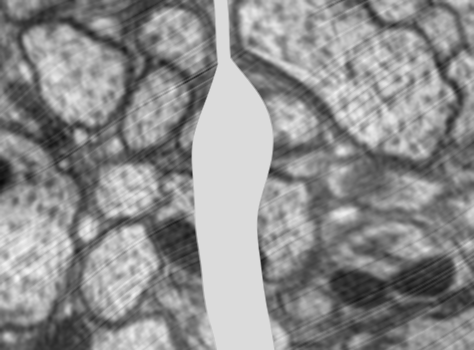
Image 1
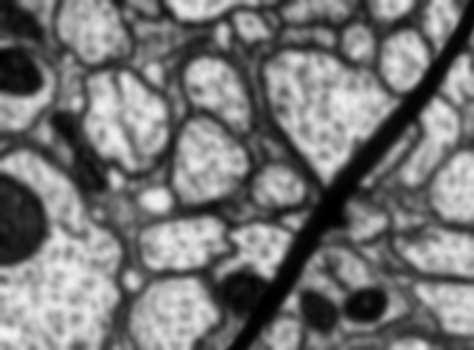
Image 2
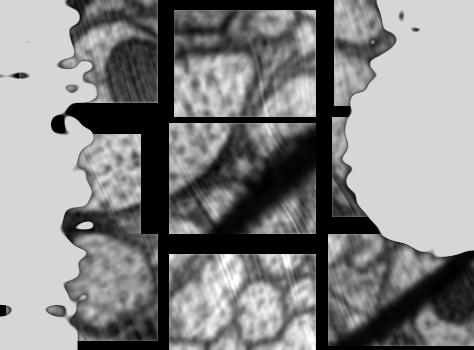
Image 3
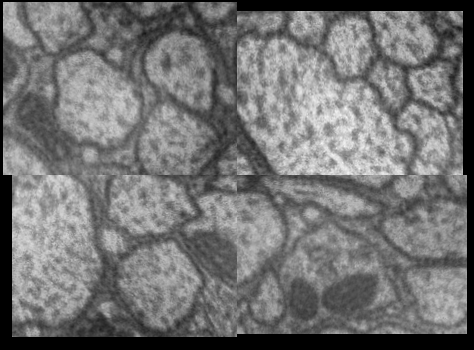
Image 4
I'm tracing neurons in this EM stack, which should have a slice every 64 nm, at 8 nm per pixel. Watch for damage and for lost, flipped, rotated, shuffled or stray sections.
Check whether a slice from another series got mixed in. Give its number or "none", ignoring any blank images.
none

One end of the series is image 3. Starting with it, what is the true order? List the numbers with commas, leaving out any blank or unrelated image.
3, 2, 1, 4

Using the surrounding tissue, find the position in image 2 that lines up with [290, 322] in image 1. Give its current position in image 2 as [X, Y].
[263, 346]

